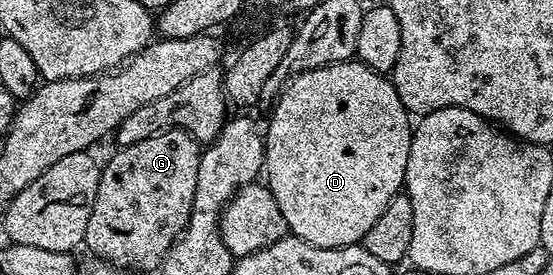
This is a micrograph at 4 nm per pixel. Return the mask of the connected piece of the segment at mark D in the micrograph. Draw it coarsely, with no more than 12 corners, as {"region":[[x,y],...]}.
{"region":[[357,58],[291,78],[264,128],[287,229],[361,244],[412,120]]}

